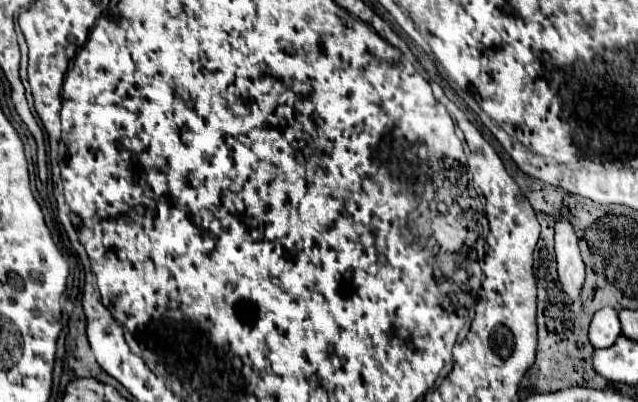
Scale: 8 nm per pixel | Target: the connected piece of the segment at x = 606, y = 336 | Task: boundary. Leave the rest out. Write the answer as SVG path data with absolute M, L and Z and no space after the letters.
M611 307L599 309L599 313L593 315L593 321L589 325L589 343L595 349L611 347L619 335L621 335L621 325L617 311Z

